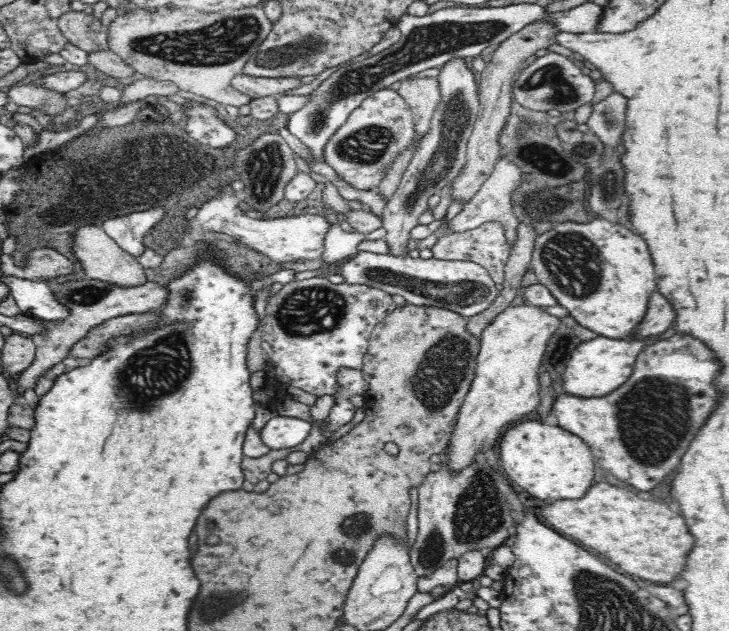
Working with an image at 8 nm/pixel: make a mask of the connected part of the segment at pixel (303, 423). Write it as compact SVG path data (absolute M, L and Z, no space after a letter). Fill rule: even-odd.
M276 413L266 425L258 432L262 442L271 449L298 446L306 440L312 430L312 423L300 418L281 416Z

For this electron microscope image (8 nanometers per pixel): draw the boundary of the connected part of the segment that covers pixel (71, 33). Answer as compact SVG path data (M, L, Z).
M69 9L58 19L58 24L68 43L86 51L106 50L109 27L102 24L101 19L84 11Z

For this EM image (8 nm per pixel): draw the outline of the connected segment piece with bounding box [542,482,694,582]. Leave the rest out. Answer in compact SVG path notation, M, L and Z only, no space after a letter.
M598 482L580 500L555 500L542 510L548 526L560 535L580 542L586 550L604 554L628 574L652 582L670 582L684 568L684 554L694 546L684 518L666 504L638 498L634 492Z

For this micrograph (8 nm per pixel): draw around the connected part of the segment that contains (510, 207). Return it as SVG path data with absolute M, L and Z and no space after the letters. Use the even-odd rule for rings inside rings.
M500 156L496 161L492 174L482 183L480 190L464 204L463 209L446 223L446 227L439 227L431 235L424 239L408 240L408 252L413 248L422 250L423 248L432 248L440 235L446 231L464 232L465 230L472 230L478 228L484 222L500 222L505 228L506 239L508 239L508 246L514 244L517 237L517 226L519 225L518 218L514 215L514 200L512 194L522 186L522 171L520 166L516 165L514 161L508 161L506 157Z

